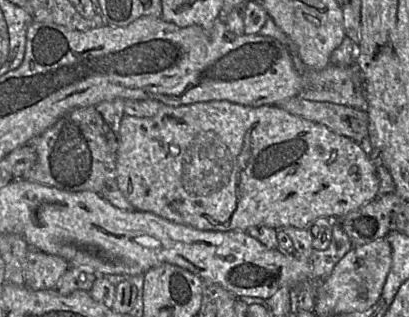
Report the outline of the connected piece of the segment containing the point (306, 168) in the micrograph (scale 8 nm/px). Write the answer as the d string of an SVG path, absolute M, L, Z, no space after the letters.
M220 100L199 102L181 106L162 104L156 115L140 118L125 115L116 132L117 161L116 185L128 202L141 212L153 213L177 224L193 227L202 231L242 231L252 227L266 226L276 230L288 227L306 228L319 218L341 218L349 212L379 197L380 180L377 175L377 163L372 155L353 139L338 135L324 125L317 124L290 114L277 106L249 107Z

